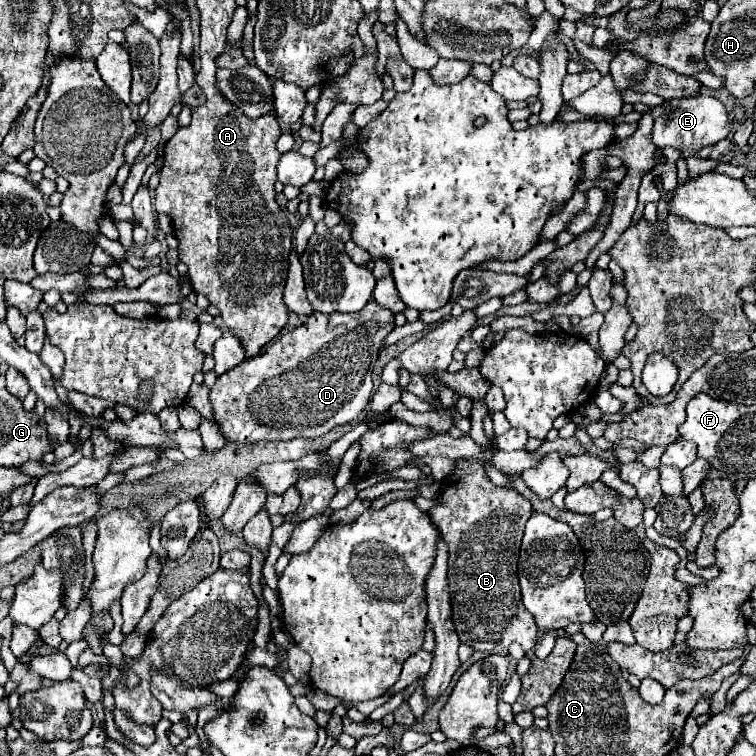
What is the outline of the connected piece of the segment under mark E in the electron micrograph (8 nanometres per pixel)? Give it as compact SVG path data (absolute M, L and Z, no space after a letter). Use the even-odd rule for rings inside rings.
M692 96L692 98L680 98L680 100L668 100L664 106L652 108L654 114L654 144L658 148L672 146L680 152L698 150L710 144L716 144L730 136L732 132L732 120L726 110L726 106L712 98L712 96Z

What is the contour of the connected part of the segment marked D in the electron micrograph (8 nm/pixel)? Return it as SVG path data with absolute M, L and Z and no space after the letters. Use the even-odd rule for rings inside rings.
M370 300L358 314L342 314L342 312L320 314L320 312L314 312L308 318L308 322L304 322L296 330L284 334L282 338L278 338L272 346L268 346L266 352L262 352L262 354L258 354L254 358L248 358L246 362L242 362L242 366L236 366L236 368L228 370L226 374L218 376L218 380L216 380L216 384L212 386L212 392L210 392L210 402L214 406L214 420L220 424L222 434L228 440L242 442L242 444L252 444L252 442L262 442L262 440L290 440L290 438L298 438L298 436L318 438L318 436L330 432L332 428L336 428L336 426L342 426L342 424L348 424L348 422L356 420L360 416L360 412L366 408L366 404L368 404L368 400L372 396L372 368L374 368L374 364L378 360L378 354L382 350L382 342L392 332L392 328L394 328L394 314L390 310L384 310L374 300ZM286 396L294 396L292 406L284 406Z

